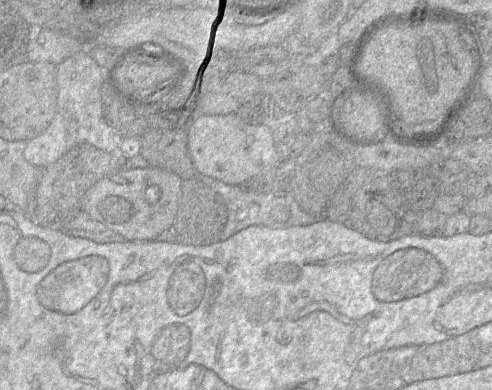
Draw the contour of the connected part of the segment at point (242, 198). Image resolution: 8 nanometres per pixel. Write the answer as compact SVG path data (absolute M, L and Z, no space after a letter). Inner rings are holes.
M198 174L183 182L179 210L173 224L172 242L185 245L210 245L222 242L252 226L287 228L316 223L323 215L312 215L298 205L292 195L248 192L243 186L230 185L218 179Z

